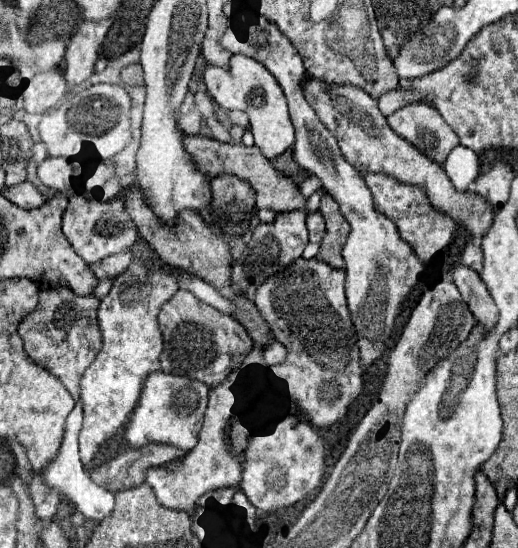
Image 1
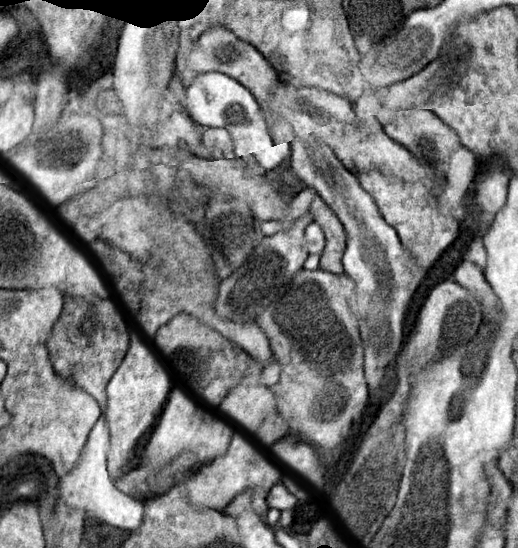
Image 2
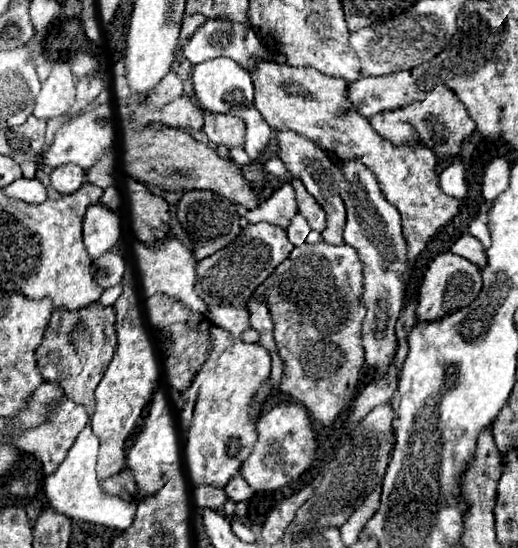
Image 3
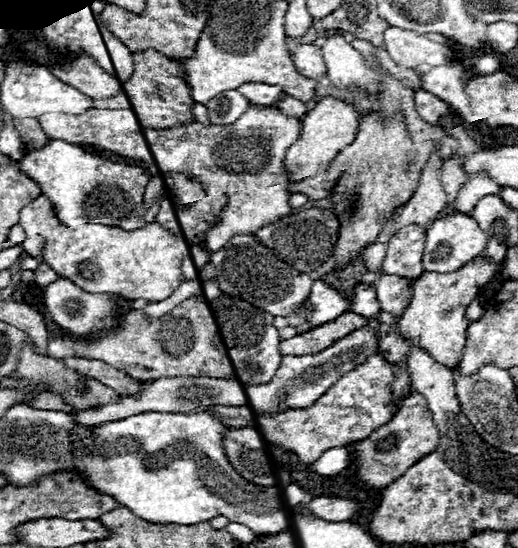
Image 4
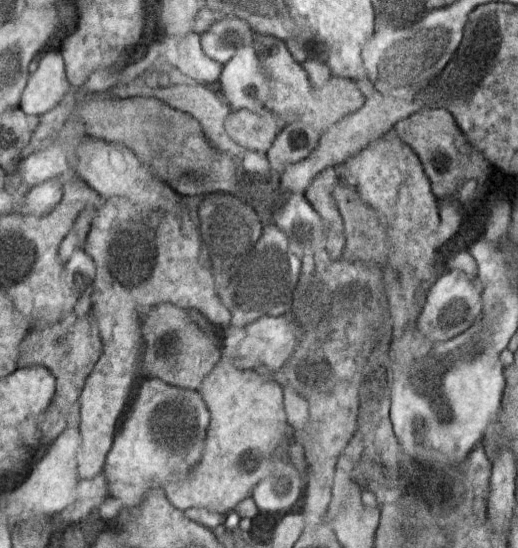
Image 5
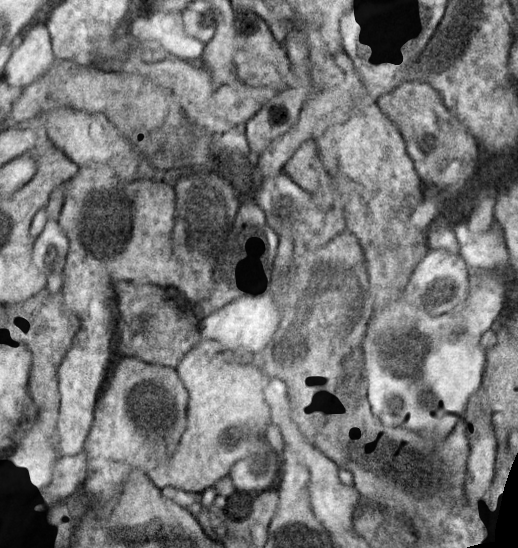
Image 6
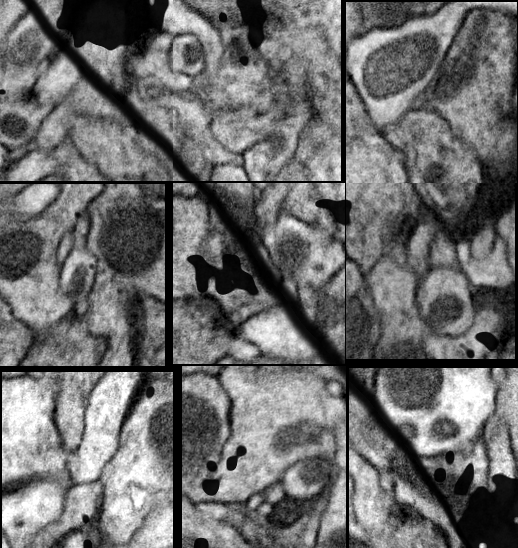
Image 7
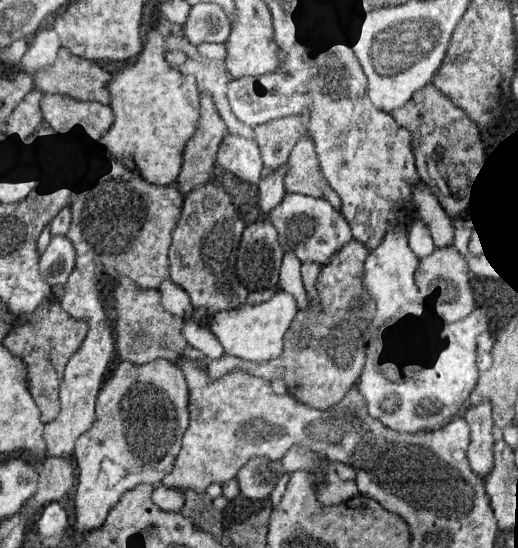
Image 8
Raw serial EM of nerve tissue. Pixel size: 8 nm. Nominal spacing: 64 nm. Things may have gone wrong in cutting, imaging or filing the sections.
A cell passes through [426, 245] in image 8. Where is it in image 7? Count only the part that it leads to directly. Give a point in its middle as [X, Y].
[419, 246]

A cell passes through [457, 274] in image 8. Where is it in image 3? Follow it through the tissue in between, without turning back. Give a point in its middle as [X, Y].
[452, 284]

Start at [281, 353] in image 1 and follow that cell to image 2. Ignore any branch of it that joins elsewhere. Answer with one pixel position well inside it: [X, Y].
[271, 374]

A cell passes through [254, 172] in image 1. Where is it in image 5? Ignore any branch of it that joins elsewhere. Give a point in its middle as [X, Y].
[169, 141]

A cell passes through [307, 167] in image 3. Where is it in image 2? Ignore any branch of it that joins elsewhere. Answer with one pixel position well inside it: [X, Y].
[386, 279]

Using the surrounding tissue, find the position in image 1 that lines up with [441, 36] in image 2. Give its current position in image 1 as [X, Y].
[465, 35]

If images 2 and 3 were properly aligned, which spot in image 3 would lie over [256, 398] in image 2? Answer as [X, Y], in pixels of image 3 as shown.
[248, 354]

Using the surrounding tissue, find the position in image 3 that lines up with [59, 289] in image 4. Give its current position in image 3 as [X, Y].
[256, 476]

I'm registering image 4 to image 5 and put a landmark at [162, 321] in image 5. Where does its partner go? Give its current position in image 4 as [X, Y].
[186, 188]

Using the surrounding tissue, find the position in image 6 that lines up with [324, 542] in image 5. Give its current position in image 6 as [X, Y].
[301, 519]

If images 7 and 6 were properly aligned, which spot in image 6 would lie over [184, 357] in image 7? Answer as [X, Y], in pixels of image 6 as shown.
[152, 347]

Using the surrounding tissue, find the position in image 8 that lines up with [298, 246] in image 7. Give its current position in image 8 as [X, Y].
[303, 221]

